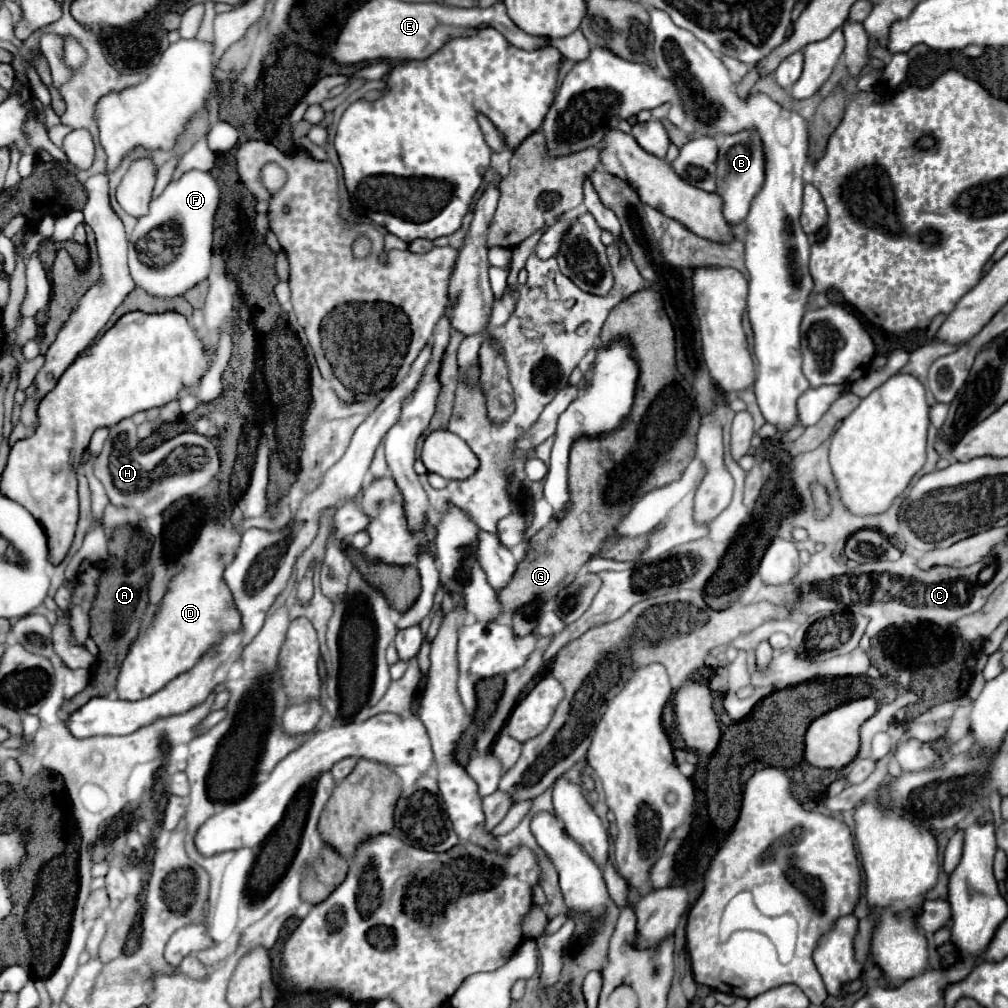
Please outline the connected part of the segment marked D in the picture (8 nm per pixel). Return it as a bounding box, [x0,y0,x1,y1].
[117,521,241,701]

